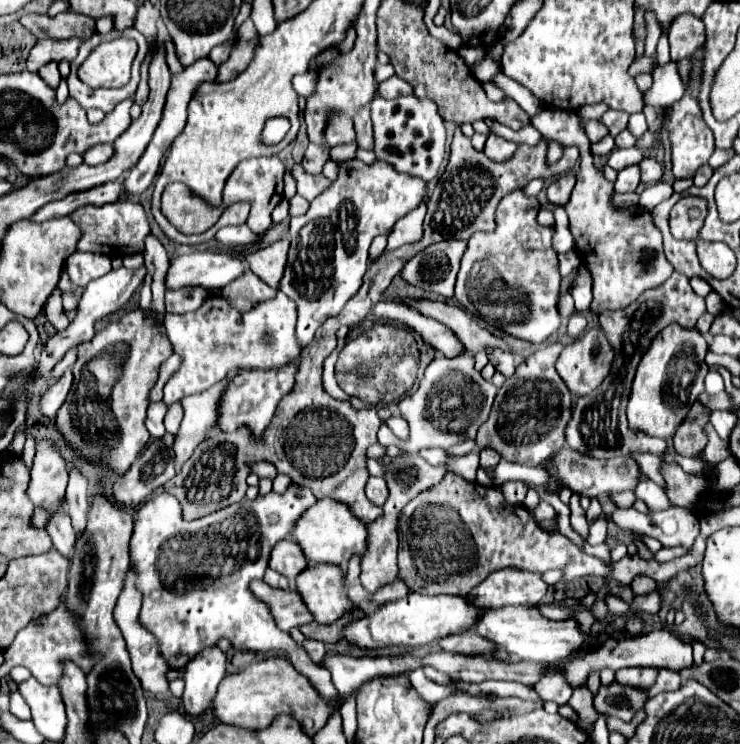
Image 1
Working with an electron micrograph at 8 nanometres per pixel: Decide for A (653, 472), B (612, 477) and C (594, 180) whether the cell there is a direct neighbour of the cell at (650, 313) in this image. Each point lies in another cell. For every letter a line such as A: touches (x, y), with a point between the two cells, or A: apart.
A: touches (649, 453)
B: touches (594, 457)
C: touches (638, 297)

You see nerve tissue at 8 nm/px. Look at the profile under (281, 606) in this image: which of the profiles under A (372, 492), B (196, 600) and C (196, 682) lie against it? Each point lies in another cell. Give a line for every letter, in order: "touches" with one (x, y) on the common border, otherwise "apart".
A: apart
B: touches (267, 603)
C: apart

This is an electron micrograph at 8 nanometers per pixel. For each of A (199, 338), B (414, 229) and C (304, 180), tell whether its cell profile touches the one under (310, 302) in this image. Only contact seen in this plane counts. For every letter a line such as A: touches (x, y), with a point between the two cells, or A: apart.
A: touches (296, 316)
B: touches (405, 215)
C: touches (322, 191)

